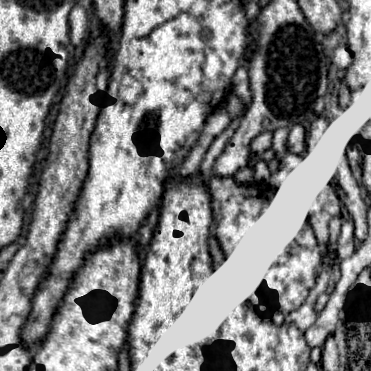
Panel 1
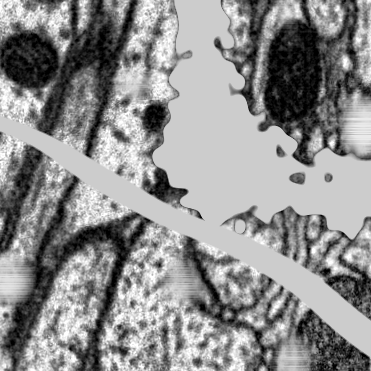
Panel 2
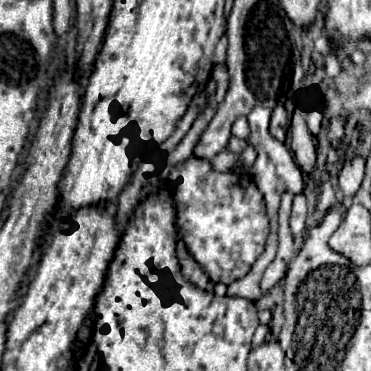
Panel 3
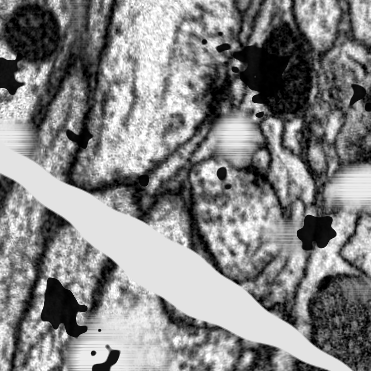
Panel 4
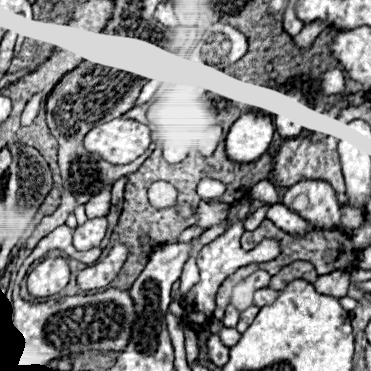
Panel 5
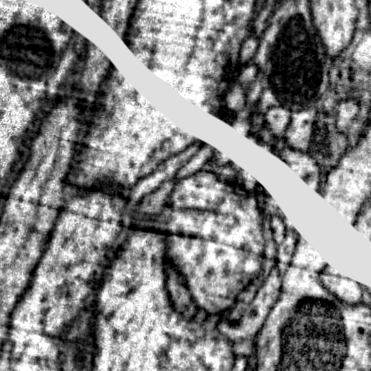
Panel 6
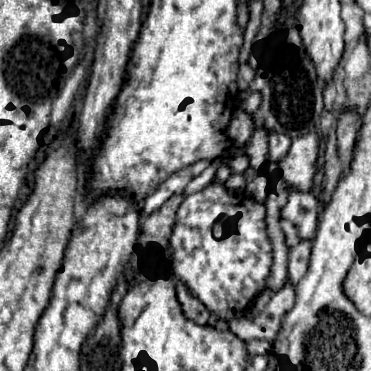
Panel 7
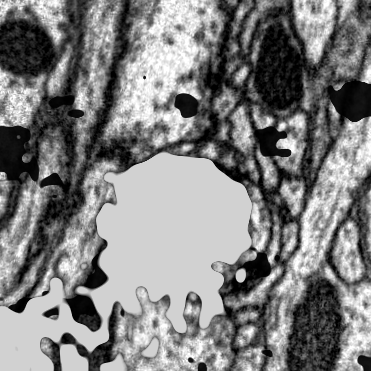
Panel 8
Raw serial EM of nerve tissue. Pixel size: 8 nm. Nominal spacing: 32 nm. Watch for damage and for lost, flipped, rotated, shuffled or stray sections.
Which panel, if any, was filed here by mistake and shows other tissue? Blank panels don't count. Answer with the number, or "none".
5

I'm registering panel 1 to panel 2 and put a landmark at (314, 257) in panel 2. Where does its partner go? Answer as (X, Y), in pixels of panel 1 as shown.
(347, 275)

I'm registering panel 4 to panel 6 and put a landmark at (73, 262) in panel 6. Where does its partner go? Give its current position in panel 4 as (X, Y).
(71, 281)

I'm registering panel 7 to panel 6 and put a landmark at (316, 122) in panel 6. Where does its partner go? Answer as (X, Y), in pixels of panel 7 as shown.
(314, 151)

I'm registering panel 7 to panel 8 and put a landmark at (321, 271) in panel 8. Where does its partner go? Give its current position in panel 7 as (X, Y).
(336, 302)

